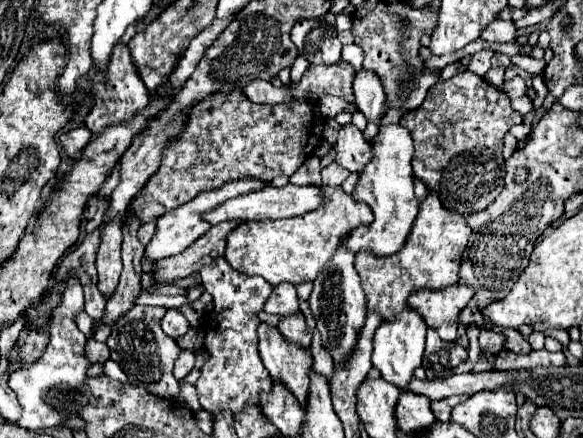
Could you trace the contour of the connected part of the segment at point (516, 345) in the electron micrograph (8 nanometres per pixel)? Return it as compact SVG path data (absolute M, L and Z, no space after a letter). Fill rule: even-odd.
M493 326L493 330L505 334L505 338L507 338L507 340L505 340L505 348L507 348L507 350L513 350L513 352L517 352L517 354L527 354L527 352L531 352L529 342L527 342L517 330L503 330L503 328L497 328L497 326Z

